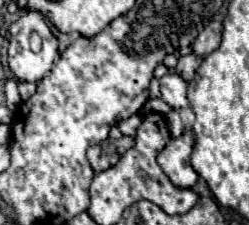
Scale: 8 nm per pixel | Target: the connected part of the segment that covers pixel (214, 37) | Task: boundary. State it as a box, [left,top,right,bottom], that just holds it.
[192,21,222,59]

